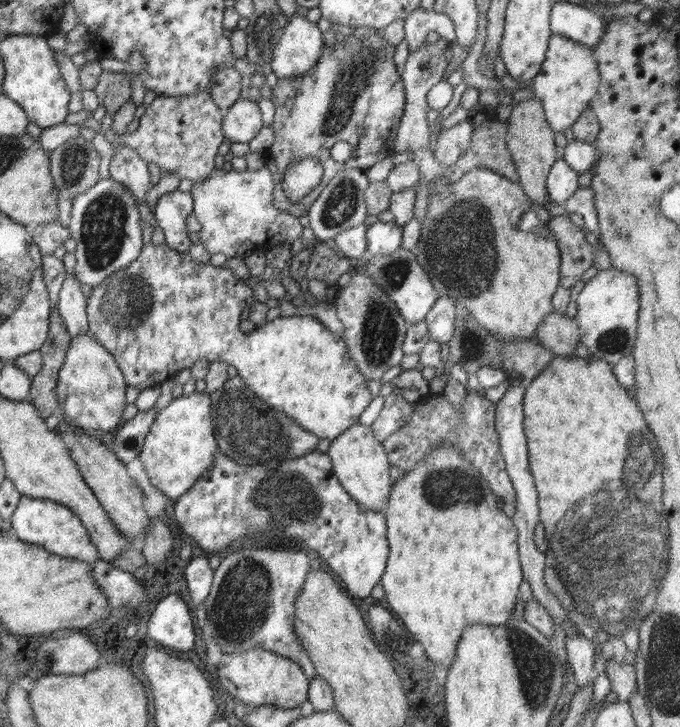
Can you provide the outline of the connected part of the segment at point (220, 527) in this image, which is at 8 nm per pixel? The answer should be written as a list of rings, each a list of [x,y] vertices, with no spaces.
[[[318,450],[298,459],[287,459],[274,469],[262,465],[238,465],[234,459],[219,451],[214,455],[212,467],[202,473],[194,486],[177,499],[174,516],[184,533],[191,536],[193,543],[197,543],[206,555],[226,548],[230,542],[258,536],[266,540],[268,545],[295,545],[305,550],[310,548],[318,552],[320,560],[326,562],[332,572],[338,574],[346,586],[346,593],[353,599],[370,596],[372,588],[381,581],[387,565],[389,542],[385,515],[358,504],[342,488],[328,454]]]

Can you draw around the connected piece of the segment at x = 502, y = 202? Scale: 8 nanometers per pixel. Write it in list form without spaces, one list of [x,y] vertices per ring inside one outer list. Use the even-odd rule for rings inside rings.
[[[472,172],[452,184],[452,194],[450,194],[448,198],[438,198],[438,196],[429,198],[426,215],[418,220],[420,223],[420,240],[418,240],[418,244],[414,250],[415,257],[418,264],[422,266],[426,274],[430,277],[436,292],[439,295],[446,295],[448,298],[455,300],[458,306],[465,306],[469,314],[476,319],[476,322],[497,339],[505,343],[515,341],[516,339],[532,339],[538,324],[544,320],[545,316],[554,312],[551,298],[559,287],[561,258],[555,236],[548,228],[548,222],[551,217],[547,208],[539,207],[538,205],[534,206],[532,202],[530,202],[530,199],[526,197],[526,193],[522,191],[522,187],[519,183],[512,182],[502,175],[496,175],[494,172]],[[533,209],[536,212],[536,218],[538,218],[536,231],[528,230],[528,232],[526,232],[526,230],[520,228],[522,216]]]

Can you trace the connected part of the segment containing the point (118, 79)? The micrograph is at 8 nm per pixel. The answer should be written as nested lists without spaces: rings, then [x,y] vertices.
[[[102,71],[94,92],[99,100],[99,106],[104,106],[107,112],[114,116],[115,112],[131,100],[131,81],[125,73]]]

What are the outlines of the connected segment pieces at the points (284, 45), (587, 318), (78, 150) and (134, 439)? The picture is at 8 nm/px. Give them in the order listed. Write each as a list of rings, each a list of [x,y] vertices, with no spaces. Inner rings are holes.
[[[297,14],[287,18],[279,39],[270,62],[272,72],[279,78],[298,78],[309,73],[326,47],[317,24]]]
[[[617,268],[598,271],[589,279],[577,296],[577,315],[580,341],[592,356],[605,360],[611,366],[633,351],[638,326],[640,293],[634,275]]]
[[[80,135],[71,137],[51,151],[49,159],[54,187],[61,193],[68,193],[71,200],[100,180],[100,154],[92,141]]]
[[[148,409],[146,412],[137,412],[135,418],[124,422],[117,429],[116,436],[111,444],[116,448],[113,452],[124,465],[140,455],[146,435],[150,433],[150,427],[156,419],[156,409]]]

